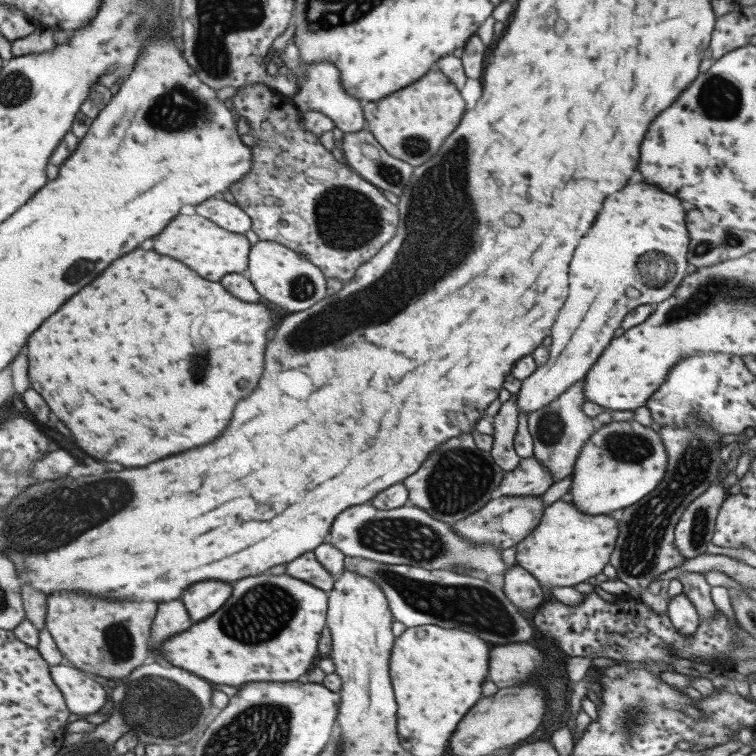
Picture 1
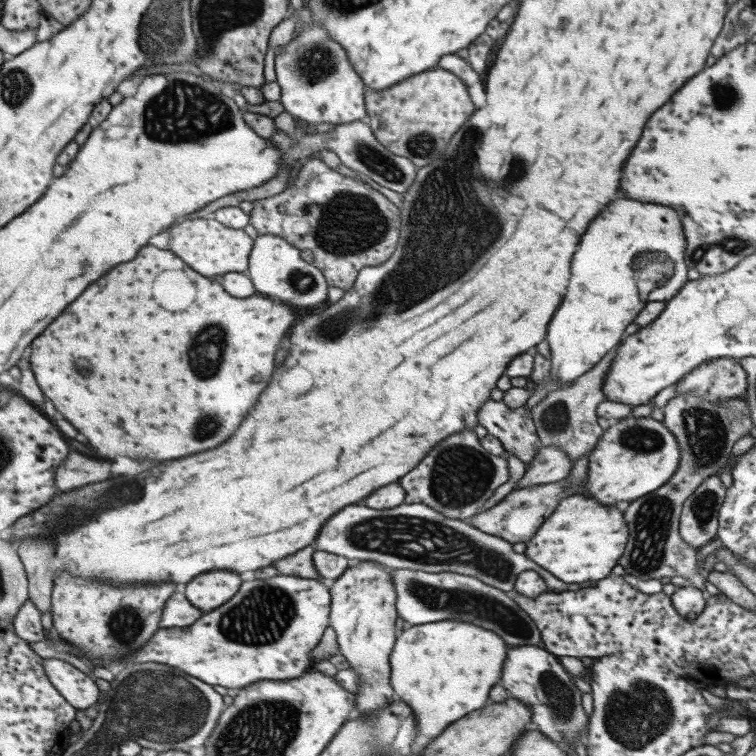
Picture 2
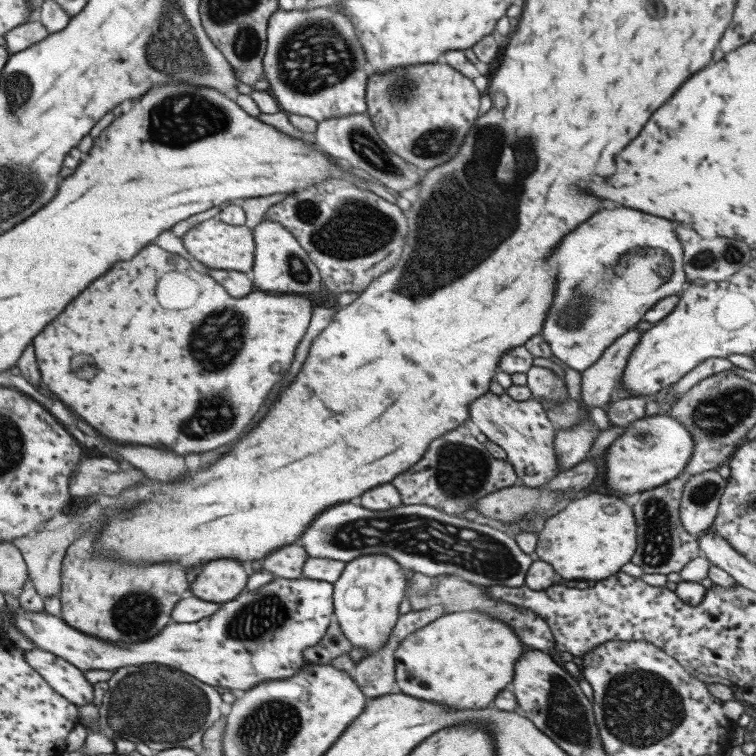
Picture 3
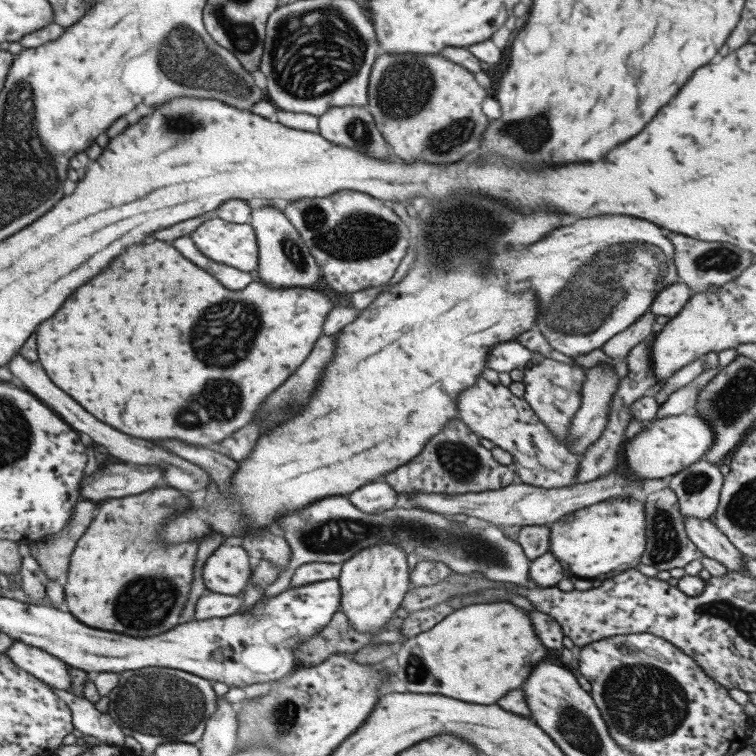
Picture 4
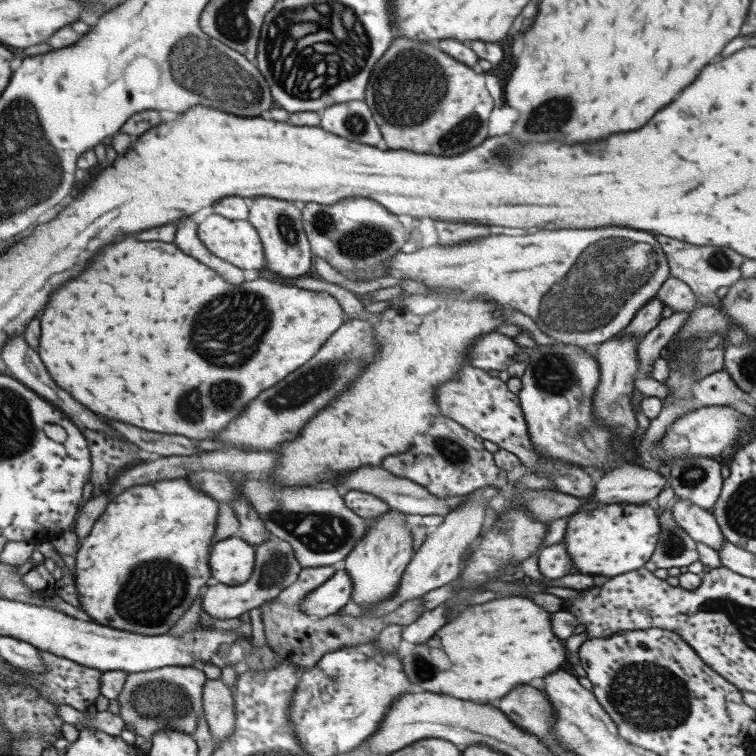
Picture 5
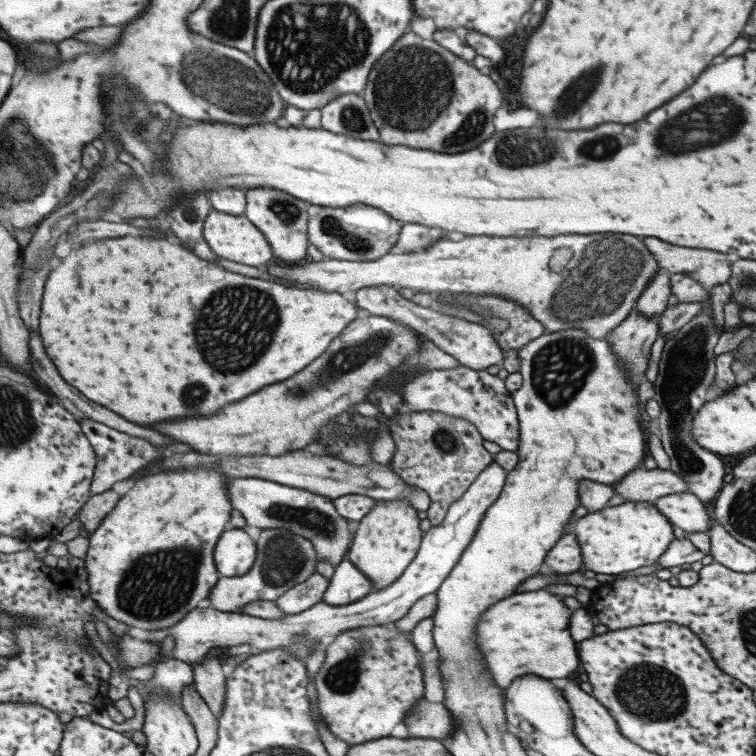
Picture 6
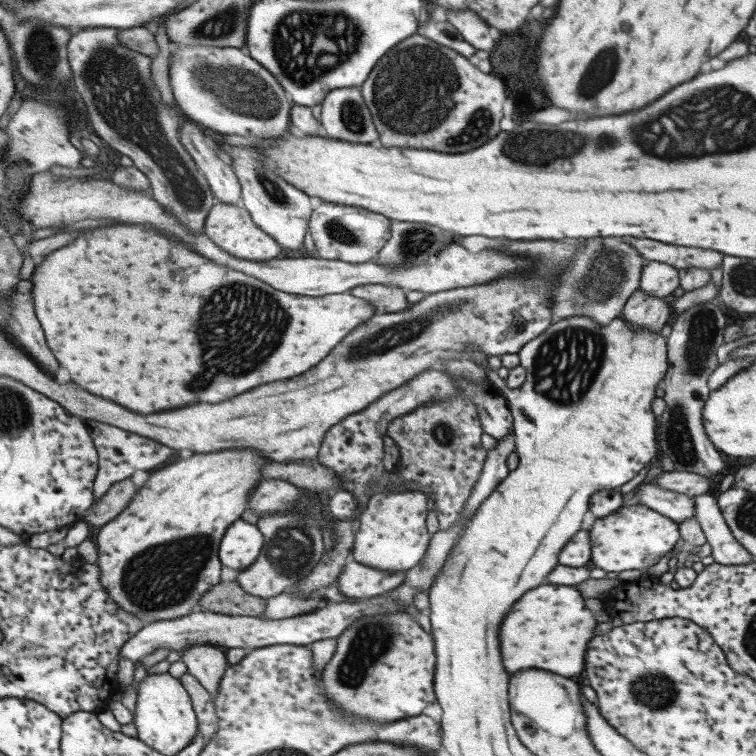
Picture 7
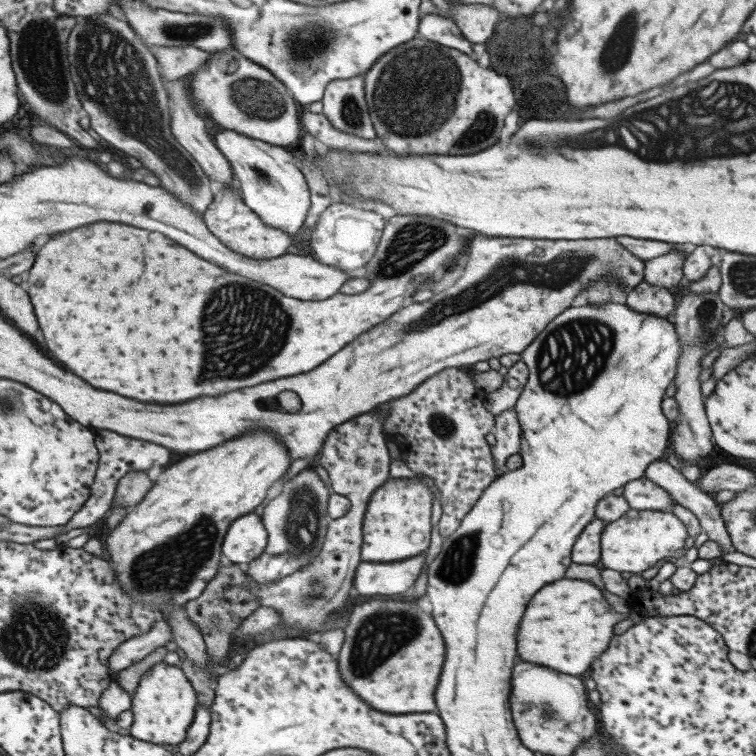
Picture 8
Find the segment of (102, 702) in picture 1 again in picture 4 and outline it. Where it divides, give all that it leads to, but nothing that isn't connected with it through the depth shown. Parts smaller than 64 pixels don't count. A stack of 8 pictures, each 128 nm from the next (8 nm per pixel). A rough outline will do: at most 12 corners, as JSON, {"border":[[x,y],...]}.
{"border":[[21,641],[3,653],[46,685],[67,691],[66,664]]}

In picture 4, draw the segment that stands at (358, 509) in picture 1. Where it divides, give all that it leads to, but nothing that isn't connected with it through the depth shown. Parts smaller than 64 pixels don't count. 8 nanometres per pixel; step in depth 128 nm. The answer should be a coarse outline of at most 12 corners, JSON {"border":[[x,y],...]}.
{"border":[[329,496],[279,522],[291,547],[263,591],[310,562],[393,544],[453,573],[530,585],[517,542],[411,508],[367,514]]}

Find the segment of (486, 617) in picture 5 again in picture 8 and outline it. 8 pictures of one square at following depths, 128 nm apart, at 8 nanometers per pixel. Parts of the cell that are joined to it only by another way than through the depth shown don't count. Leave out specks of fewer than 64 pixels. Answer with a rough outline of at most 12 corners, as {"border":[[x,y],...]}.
{"border":[[561,578],[527,602],[516,660],[577,677],[611,638],[595,586]]}

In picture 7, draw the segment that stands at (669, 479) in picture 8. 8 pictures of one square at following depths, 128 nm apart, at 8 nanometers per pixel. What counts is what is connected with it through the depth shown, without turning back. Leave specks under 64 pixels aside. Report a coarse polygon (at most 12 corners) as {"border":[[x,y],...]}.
{"border":[[715,492],[693,497],[694,520],[711,558],[749,564],[753,558],[731,534]]}

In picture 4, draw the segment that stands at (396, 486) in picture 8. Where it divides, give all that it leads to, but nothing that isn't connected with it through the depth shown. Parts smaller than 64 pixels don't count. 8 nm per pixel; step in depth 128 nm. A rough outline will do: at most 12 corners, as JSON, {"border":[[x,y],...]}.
{"border":[[403,549],[340,563],[339,606],[361,634],[391,622],[408,591]]}

